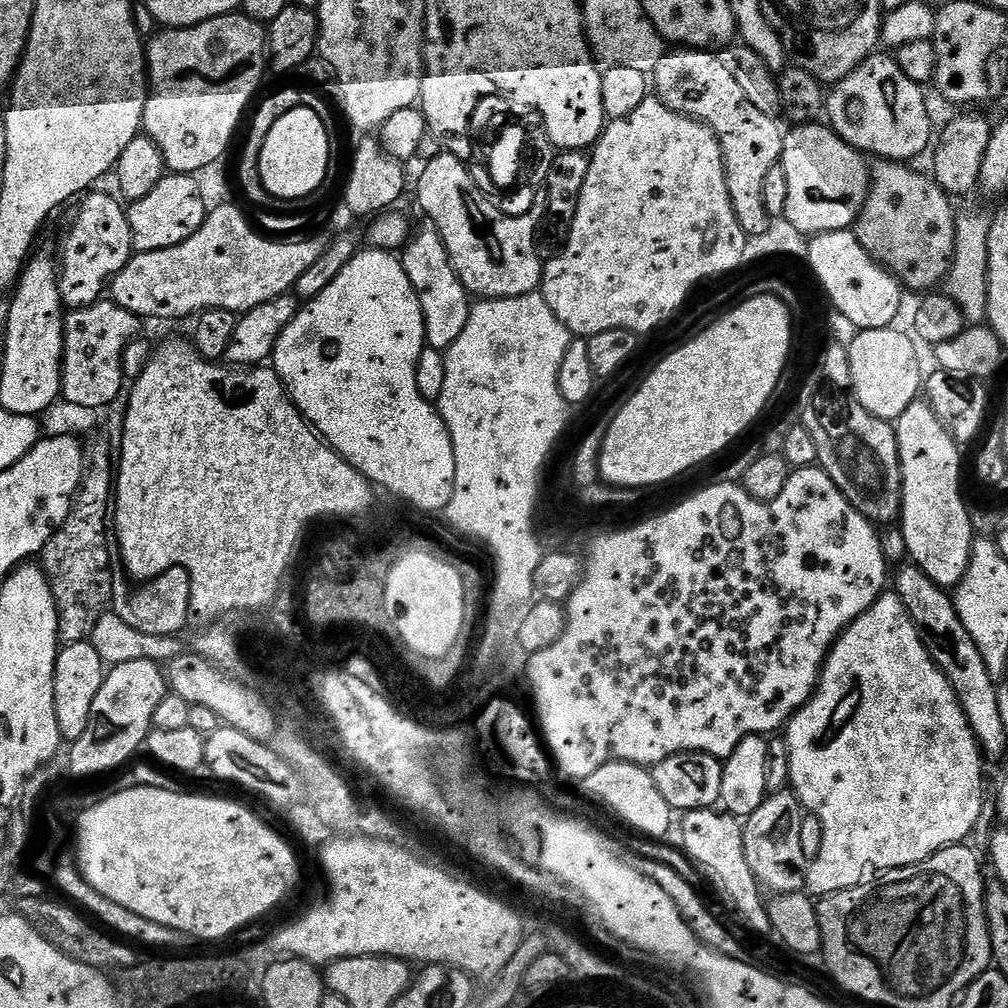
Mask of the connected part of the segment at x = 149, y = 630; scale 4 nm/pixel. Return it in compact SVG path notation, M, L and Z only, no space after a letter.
M123 559L112 561L112 603L111 611L126 622L126 626L134 626L134 630L142 630L142 634L155 636L175 636L183 633L188 620L192 616L192 579L185 568L171 568L153 580L141 583L128 596L128 584Z

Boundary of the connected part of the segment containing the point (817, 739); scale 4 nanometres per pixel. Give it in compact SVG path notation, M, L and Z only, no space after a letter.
M882 594L867 608L850 627L832 645L828 659L824 661L816 691L792 716L786 725L788 732L788 774L789 777L804 776L800 780L799 791L812 804L824 803L824 809L818 812L820 821L824 824L822 834L822 850L815 860L808 865L806 888L813 897L823 898L833 896L835 892L850 890L854 886L865 883L869 879L868 872L883 874L891 872L894 868L905 868L911 864L922 862L940 852L943 848L950 848L954 844L964 844L971 837L975 826L985 815L984 812L984 786L986 787L985 757L982 755L982 745L976 739L974 730L968 725L966 714L960 705L960 699L946 674L942 674L924 645L916 623L910 618L906 606L895 594Z

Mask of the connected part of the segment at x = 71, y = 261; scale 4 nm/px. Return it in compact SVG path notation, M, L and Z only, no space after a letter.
M100 190L89 191L79 201L80 209L64 236L64 245L58 255L60 297L68 310L89 308L91 304L97 304L109 291L112 279L134 255L125 205L115 195L107 196L104 192L96 191Z

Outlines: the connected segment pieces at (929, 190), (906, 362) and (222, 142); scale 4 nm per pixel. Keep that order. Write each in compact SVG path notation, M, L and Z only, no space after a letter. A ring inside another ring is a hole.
M883 158L877 159L871 165L868 197L863 210L856 217L854 231L861 246L883 268L887 268L905 289L913 288L914 291L920 292L919 294L924 294L935 289L948 274L952 256L955 254L958 212L952 209L953 201L939 184L933 182L927 175L924 177L922 173L915 172L912 167L913 165L908 162Z
M899 327L860 330L855 333L852 344L847 345L850 358L851 395L870 414L889 422L895 422L922 392L920 356L916 353L918 344L911 335L899 332Z
M237 10L219 16L210 18L201 24L195 24L189 28L164 28L157 31L155 35L147 41L146 59L148 62L148 101L144 111L143 135L155 140L160 145L164 153L164 163L167 171L172 174L195 174L201 172L210 162L218 162L227 157L228 147L232 144L232 135L236 132L236 127L240 124L240 119L244 116L244 111L248 108L248 103L252 100L252 95L260 88L260 79L266 72L266 57L268 54L268 34L265 25L261 21L245 16L243 11Z

